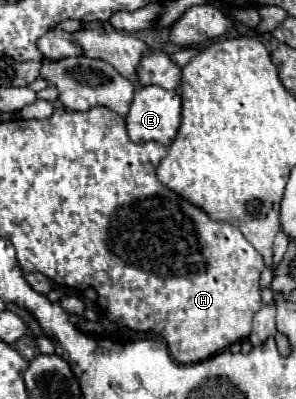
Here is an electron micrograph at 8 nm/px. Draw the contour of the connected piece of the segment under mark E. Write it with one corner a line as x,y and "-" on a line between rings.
145,85
135,93
135,99
131,103
125,121
127,121
127,133
133,143
157,141
169,147
181,125
181,97
175,91
167,91
157,85

